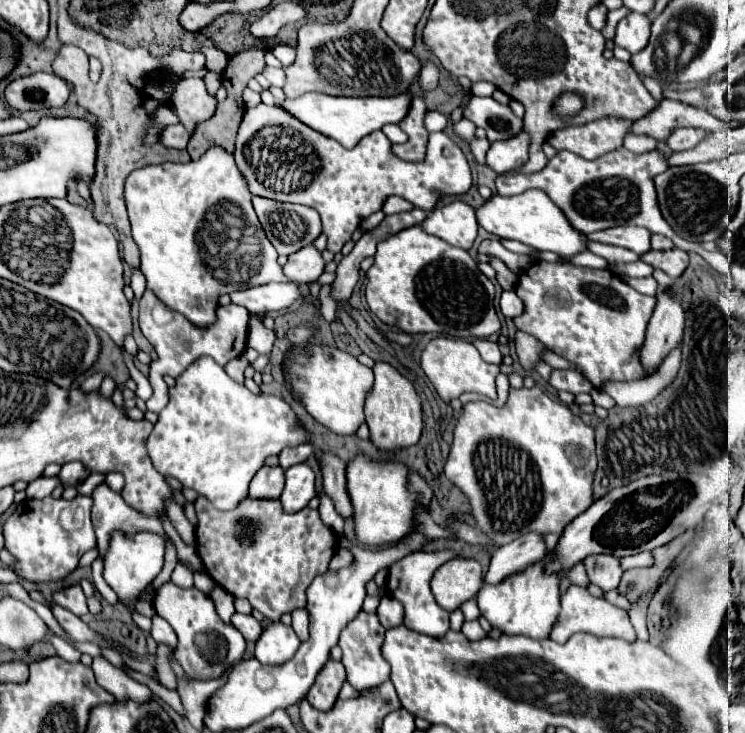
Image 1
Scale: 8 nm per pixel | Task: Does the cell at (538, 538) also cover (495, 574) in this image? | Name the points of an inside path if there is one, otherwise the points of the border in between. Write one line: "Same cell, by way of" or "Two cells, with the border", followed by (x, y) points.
Same cell, by way of (516, 561)

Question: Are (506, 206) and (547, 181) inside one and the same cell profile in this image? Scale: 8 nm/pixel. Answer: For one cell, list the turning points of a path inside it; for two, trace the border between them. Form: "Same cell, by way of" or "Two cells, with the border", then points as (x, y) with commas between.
Two cells, with the border (497, 194), (514, 196), (521, 195), (529, 190), (542, 190), (566, 217)

